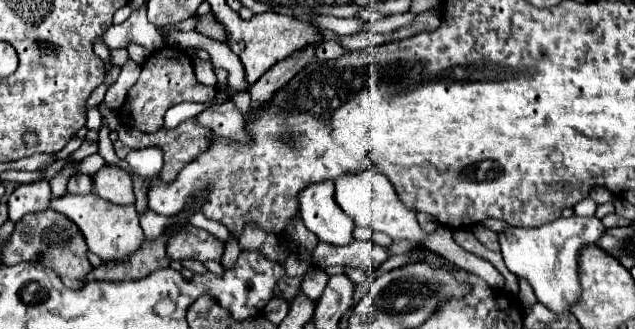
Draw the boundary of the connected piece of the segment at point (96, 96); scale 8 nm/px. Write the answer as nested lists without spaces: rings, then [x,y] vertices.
[[[105,84],[99,85],[89,96],[85,111],[87,111],[90,107],[99,106],[101,102],[104,100],[105,92],[107,91],[107,88],[105,87]]]

